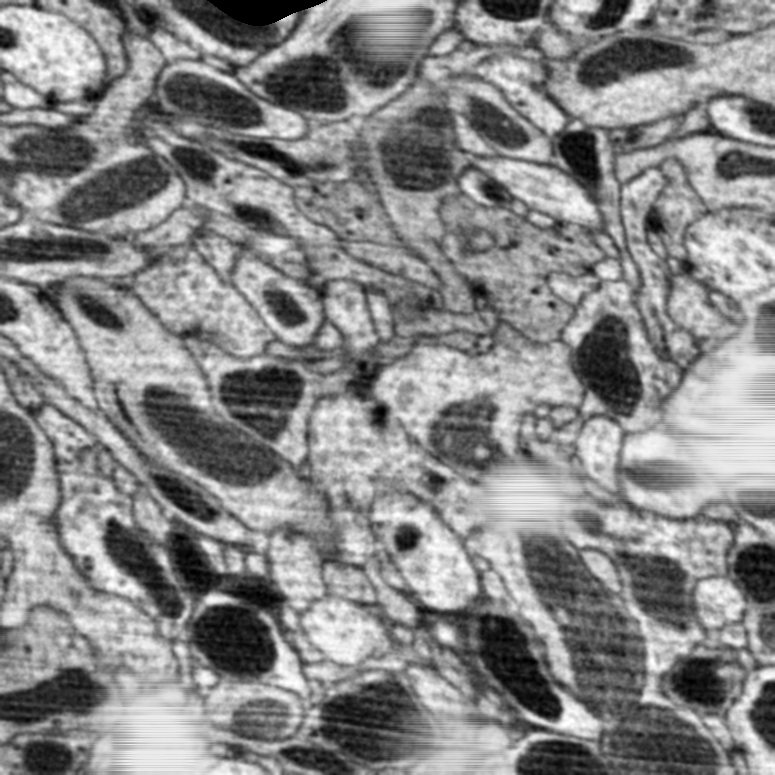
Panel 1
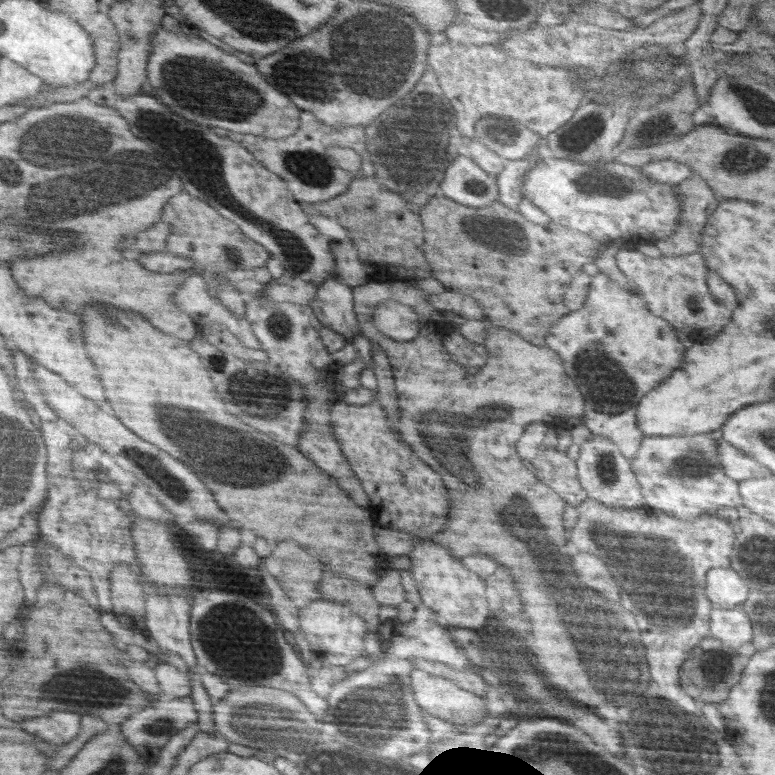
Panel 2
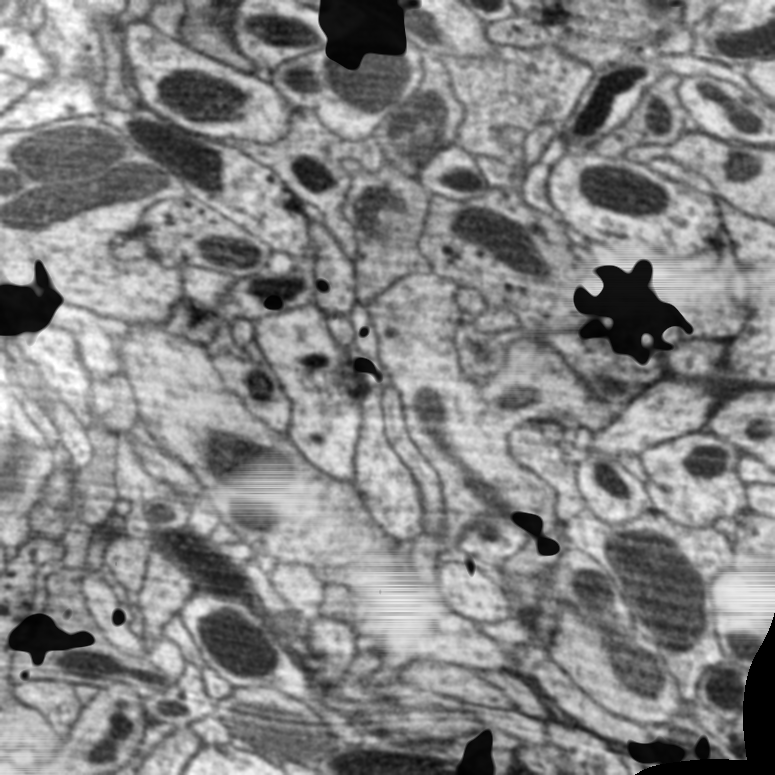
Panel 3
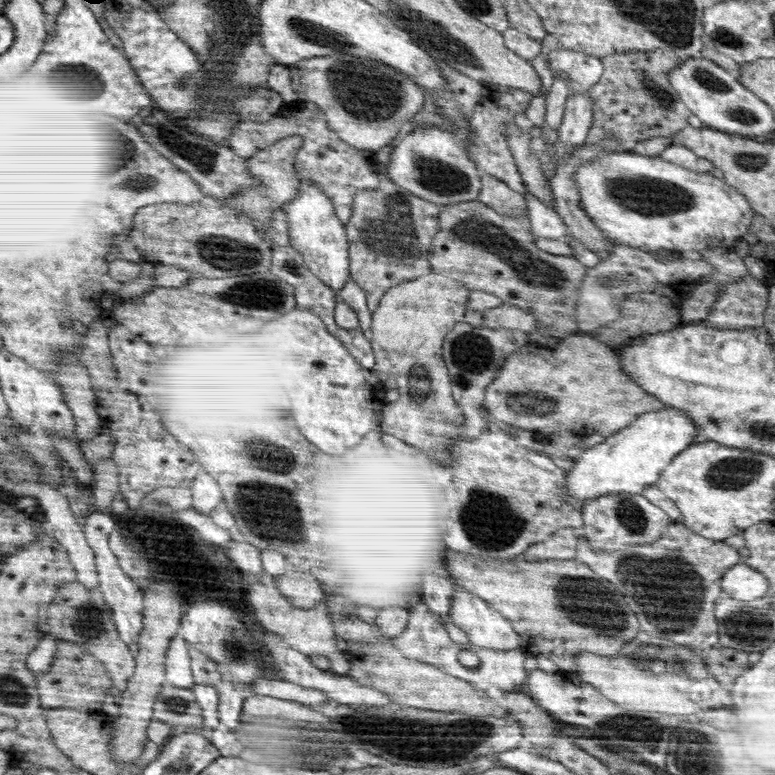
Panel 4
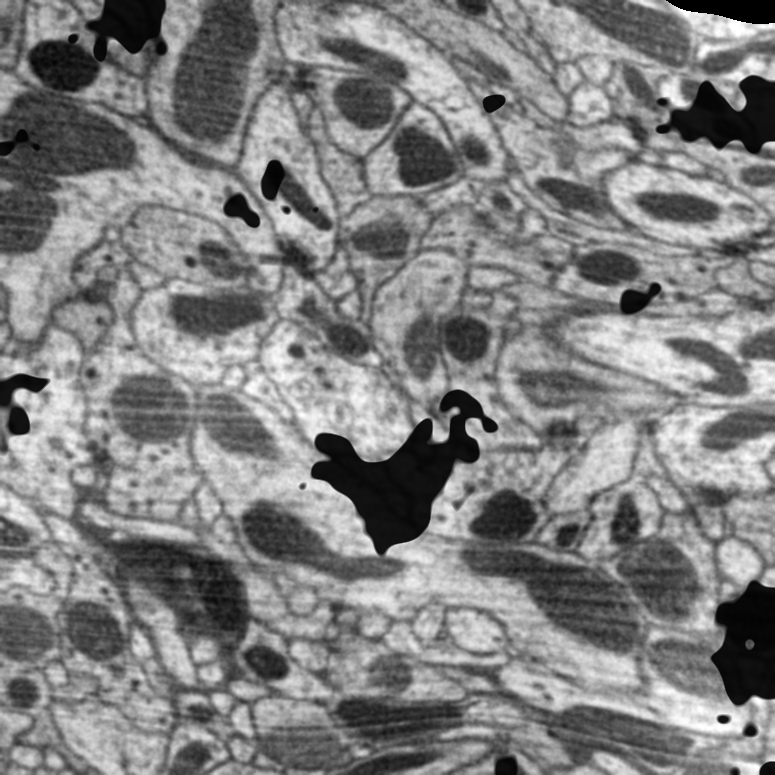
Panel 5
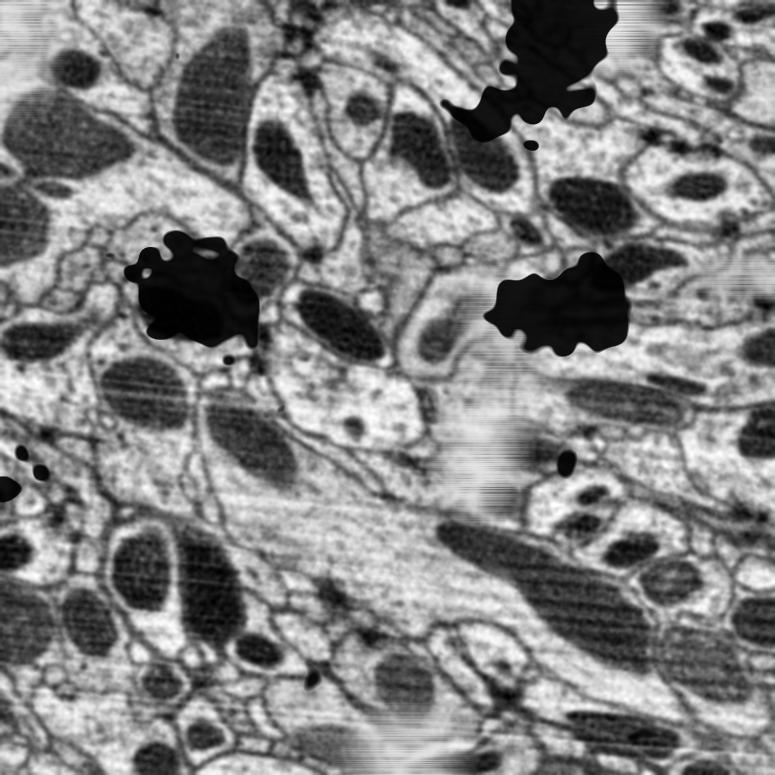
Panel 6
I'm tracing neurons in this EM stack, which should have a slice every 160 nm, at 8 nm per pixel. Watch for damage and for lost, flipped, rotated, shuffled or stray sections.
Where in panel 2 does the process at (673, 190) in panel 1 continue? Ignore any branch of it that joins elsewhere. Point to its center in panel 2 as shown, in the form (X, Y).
(696, 196)

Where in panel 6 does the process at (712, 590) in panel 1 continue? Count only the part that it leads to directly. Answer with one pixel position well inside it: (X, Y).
(755, 574)

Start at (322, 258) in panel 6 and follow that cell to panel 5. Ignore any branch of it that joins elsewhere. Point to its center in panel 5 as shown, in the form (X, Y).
(339, 278)

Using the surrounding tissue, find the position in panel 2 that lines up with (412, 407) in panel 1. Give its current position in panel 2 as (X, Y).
(405, 416)

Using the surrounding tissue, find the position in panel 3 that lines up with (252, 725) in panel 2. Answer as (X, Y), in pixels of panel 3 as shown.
(248, 724)

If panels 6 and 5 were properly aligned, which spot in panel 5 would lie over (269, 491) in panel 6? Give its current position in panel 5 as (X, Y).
(282, 498)

